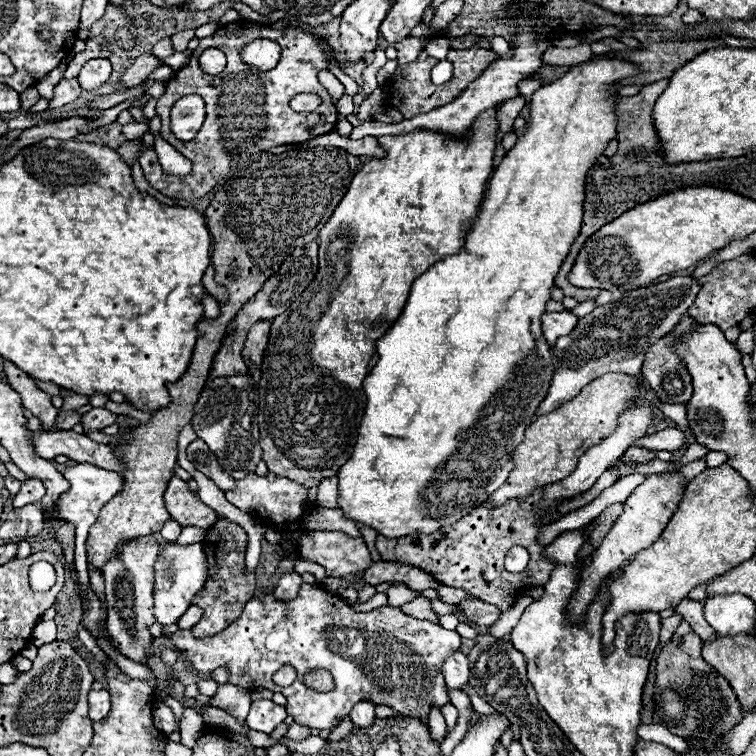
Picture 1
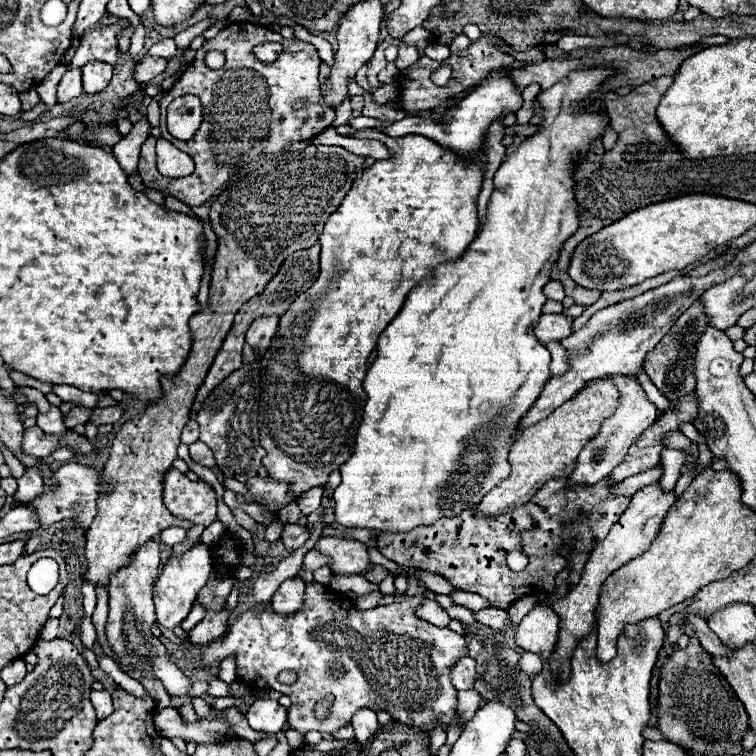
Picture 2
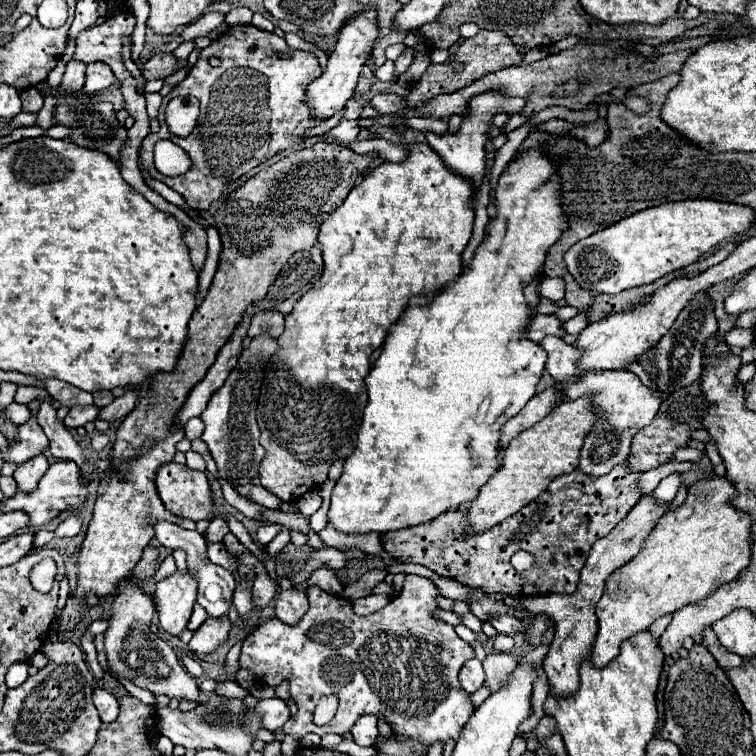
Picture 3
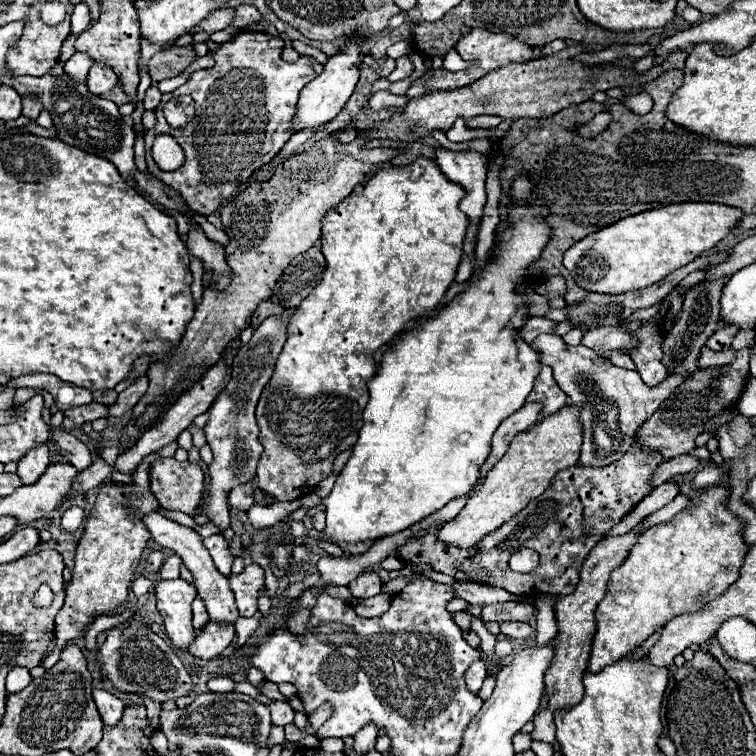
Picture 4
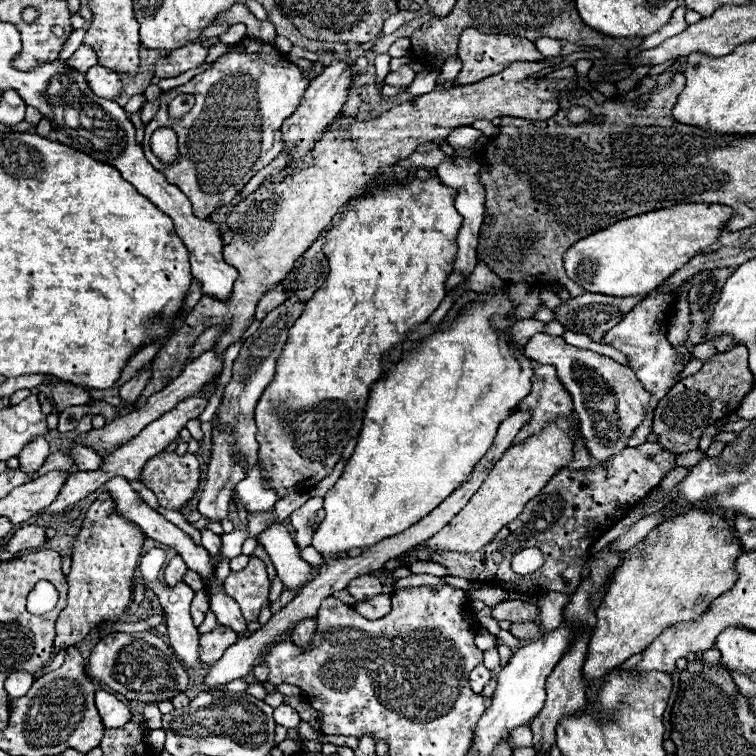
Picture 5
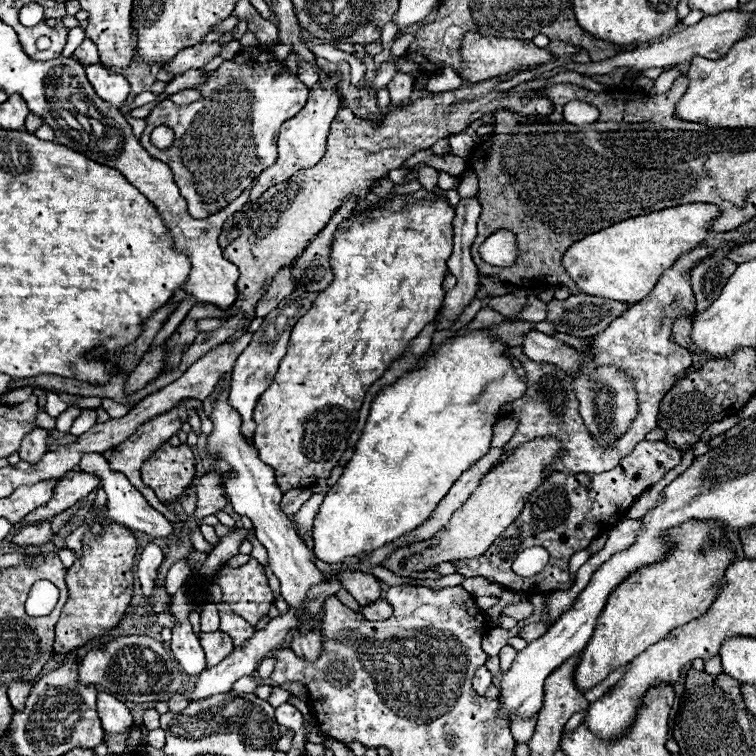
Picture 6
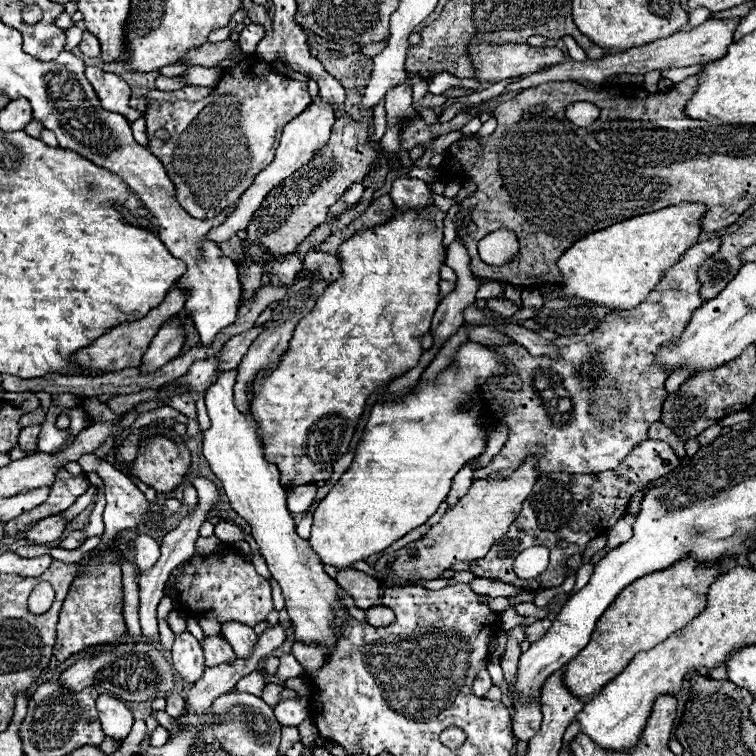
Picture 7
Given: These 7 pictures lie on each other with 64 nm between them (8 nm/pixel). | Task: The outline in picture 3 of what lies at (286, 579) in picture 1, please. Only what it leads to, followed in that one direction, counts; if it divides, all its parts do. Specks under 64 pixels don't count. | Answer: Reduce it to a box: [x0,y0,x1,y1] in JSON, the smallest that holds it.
[276,580,308,624]

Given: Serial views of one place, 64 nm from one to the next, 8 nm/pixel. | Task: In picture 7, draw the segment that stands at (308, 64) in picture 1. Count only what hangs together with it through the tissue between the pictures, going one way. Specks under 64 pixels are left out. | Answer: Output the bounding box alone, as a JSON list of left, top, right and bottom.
[146,56,310,220]

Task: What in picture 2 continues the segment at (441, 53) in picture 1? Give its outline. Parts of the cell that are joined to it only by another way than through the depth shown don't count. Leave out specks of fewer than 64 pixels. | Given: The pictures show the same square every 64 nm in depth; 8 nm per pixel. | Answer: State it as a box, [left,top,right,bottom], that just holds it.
[424,42,450,61]

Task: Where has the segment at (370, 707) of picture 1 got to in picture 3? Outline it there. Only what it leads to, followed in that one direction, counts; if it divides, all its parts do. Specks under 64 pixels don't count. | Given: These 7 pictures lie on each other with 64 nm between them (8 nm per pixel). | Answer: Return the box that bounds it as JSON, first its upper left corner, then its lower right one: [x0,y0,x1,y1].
[352,714,378,746]

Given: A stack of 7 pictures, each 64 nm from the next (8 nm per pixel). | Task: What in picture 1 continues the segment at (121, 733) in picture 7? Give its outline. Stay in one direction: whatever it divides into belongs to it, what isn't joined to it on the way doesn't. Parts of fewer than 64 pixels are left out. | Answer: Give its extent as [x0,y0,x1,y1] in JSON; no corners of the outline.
[88,690,110,722]

